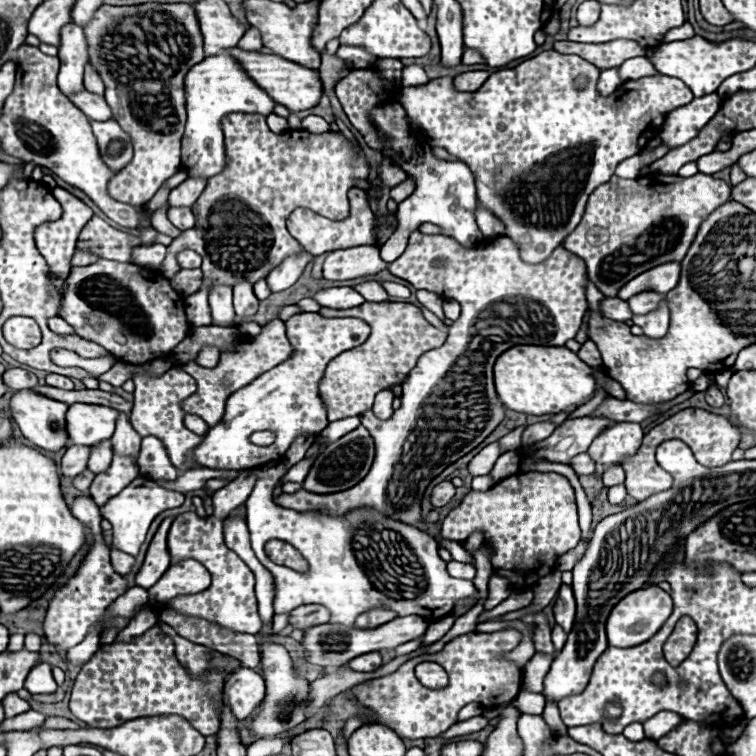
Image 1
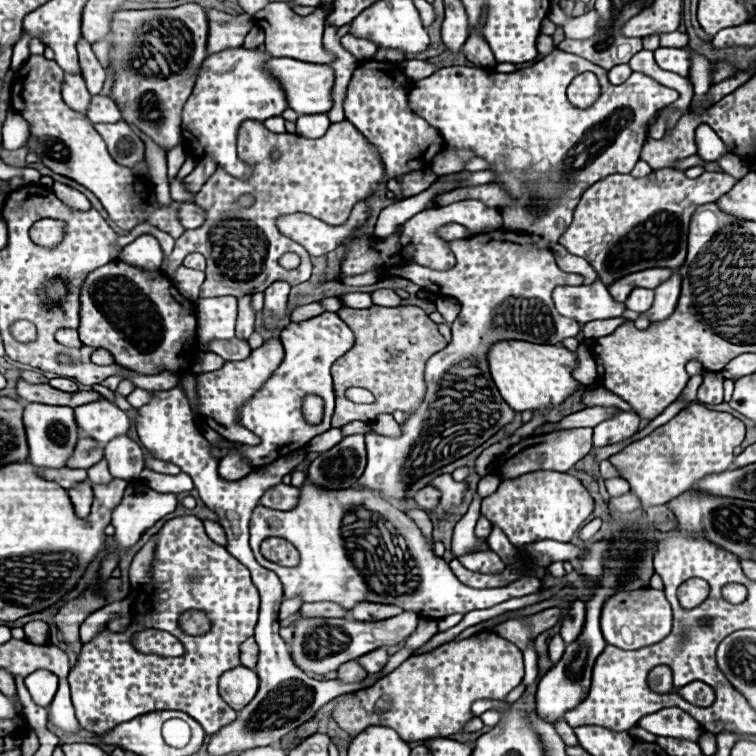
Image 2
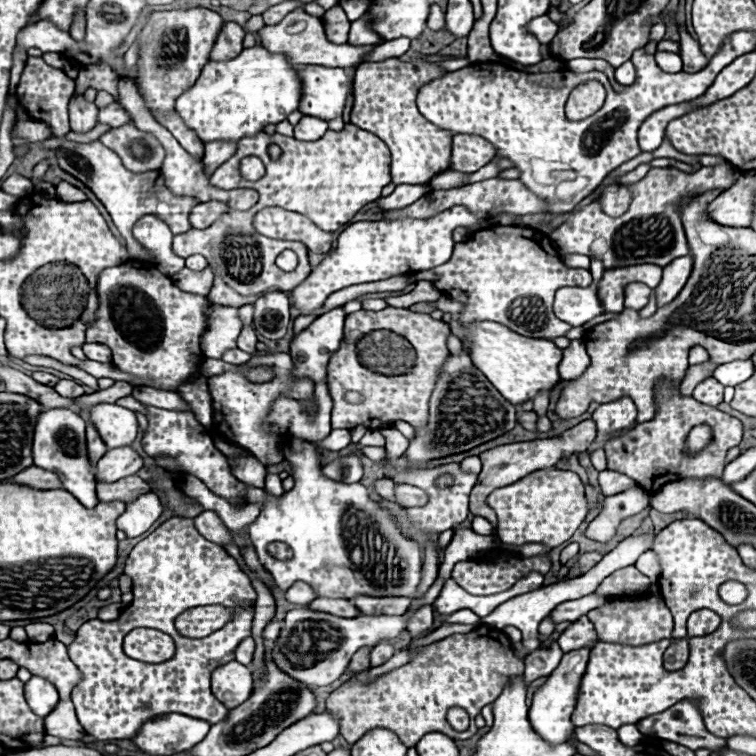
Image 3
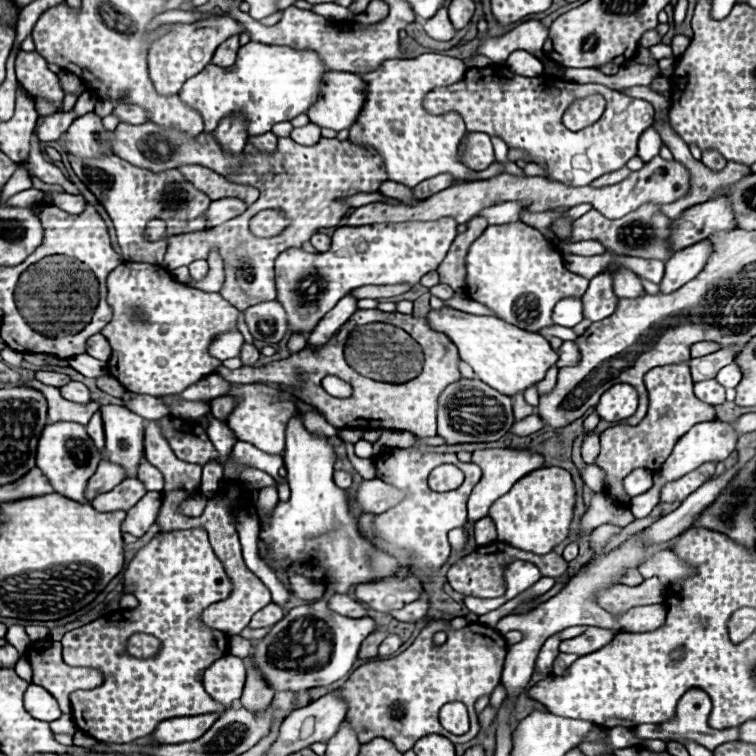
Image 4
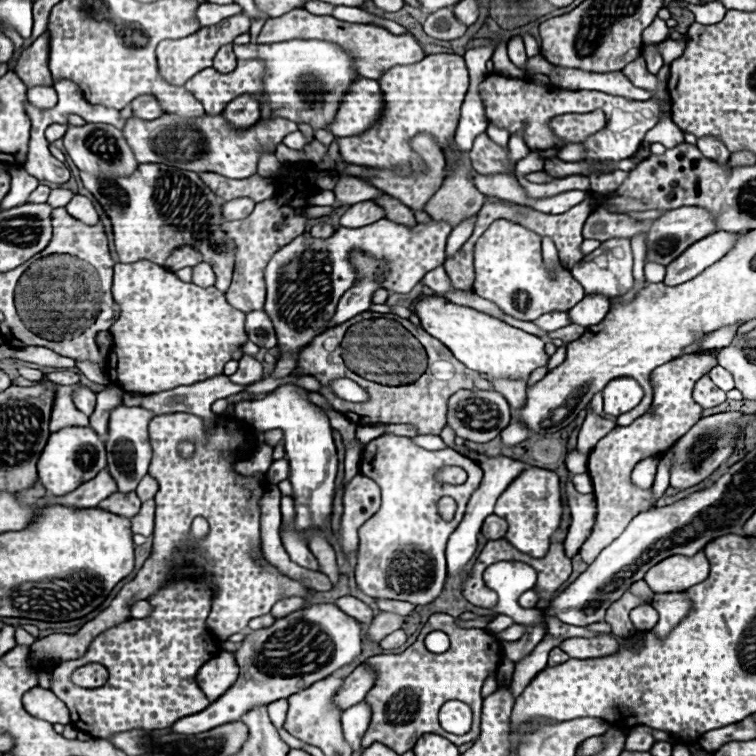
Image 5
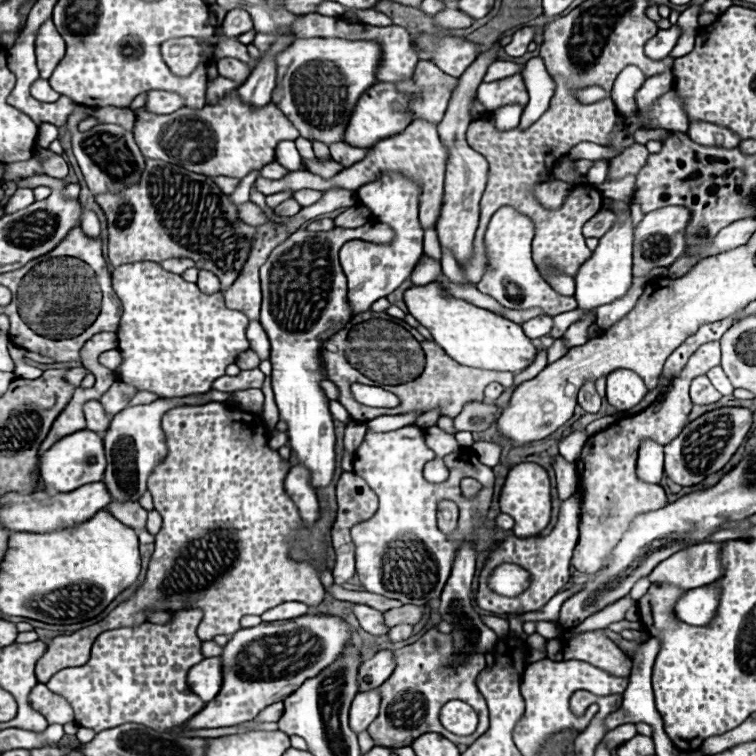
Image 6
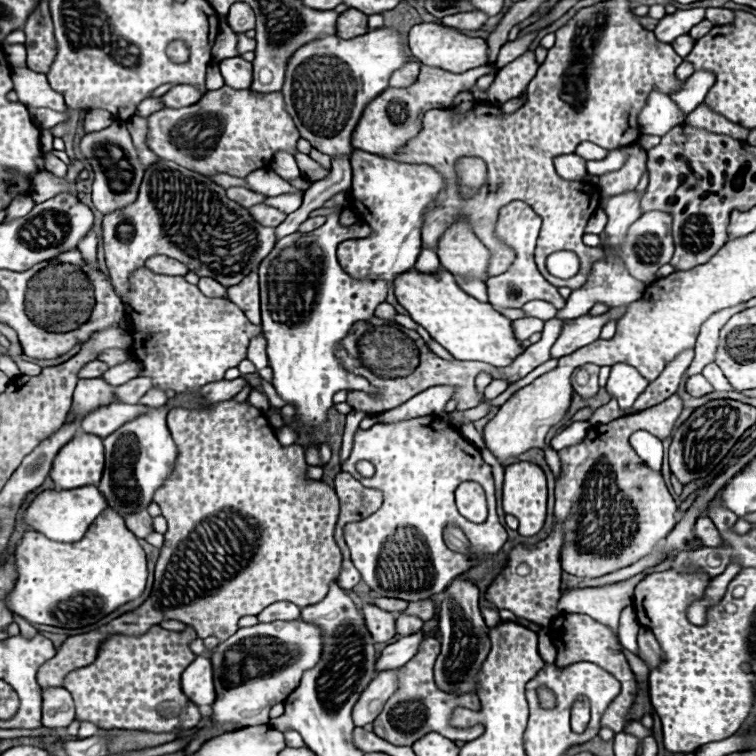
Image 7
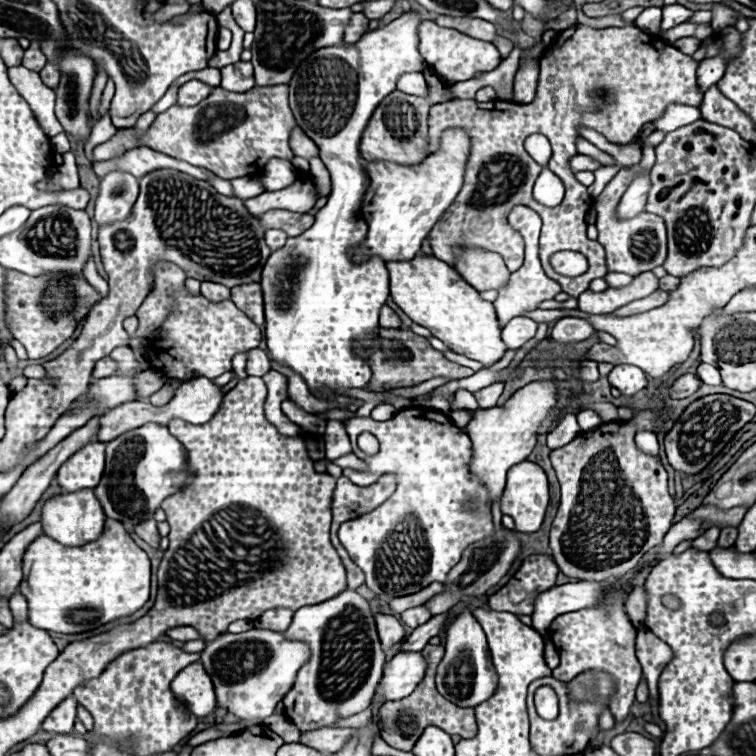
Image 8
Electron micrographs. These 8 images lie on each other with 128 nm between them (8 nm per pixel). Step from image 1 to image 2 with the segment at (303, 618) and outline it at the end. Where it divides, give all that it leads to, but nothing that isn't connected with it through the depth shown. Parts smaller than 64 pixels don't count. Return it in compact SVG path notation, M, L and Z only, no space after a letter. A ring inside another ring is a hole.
M302 604L300 616L304 618L344 618L350 612L338 604Z

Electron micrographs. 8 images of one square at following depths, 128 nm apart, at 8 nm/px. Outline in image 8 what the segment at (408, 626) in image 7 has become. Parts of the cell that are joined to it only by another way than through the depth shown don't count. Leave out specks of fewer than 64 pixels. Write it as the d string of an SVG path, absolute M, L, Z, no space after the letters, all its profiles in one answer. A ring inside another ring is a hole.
M422 604L422 606L416 606L416 608L410 608L410 610L406 610L406 612L402 612L402 624L406 624L406 626L410 626L410 628L418 628L420 624L424 624L424 622L428 622L432 618L432 614L430 614L430 610Z

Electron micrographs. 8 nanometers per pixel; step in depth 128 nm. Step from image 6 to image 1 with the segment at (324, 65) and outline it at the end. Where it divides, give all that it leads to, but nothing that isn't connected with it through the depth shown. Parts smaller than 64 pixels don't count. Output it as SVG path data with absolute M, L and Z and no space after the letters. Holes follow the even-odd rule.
M220 52L218 56L208 56L198 62L186 74L186 130L182 138L182 166L188 176L204 176L210 178L224 170L226 154L224 154L224 132L222 118L234 112L244 114L272 114L276 102L266 96L250 80L234 60L230 60L228 52Z

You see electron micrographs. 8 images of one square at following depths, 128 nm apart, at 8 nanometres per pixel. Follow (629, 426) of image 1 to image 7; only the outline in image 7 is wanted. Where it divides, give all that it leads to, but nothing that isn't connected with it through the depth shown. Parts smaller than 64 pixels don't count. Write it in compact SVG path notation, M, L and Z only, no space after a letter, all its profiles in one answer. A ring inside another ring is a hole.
M614 364L606 390L618 400L620 410L628 414L634 400L646 390L646 386L648 386L648 380L634 366Z

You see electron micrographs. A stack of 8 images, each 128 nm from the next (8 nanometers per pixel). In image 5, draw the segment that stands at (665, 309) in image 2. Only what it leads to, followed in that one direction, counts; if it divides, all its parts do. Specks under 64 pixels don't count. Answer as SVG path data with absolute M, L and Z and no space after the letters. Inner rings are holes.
M718 230L698 240L698 244L692 244L690 248L686 248L686 252L682 252L682 256L678 256L678 260L674 260L674 264L666 268L664 284L676 286L686 280L692 280L704 268L720 260L732 248L732 244L736 244L740 234L744 232L720 232Z

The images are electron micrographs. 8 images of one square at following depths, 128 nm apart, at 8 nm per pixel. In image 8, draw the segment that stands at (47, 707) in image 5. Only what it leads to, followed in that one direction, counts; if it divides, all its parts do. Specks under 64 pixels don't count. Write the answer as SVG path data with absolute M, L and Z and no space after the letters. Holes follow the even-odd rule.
M68 696L58 708L50 712L50 716L42 724L42 730L54 734L70 734L74 730L74 720L76 720L76 700Z

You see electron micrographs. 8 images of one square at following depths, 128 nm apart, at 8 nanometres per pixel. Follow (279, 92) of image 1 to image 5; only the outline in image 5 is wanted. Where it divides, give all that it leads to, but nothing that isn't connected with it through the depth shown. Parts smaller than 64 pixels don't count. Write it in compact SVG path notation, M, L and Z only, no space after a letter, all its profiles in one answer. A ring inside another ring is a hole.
M360 78L344 96L330 132L336 138L350 138L370 130L384 114L384 94L376 80Z

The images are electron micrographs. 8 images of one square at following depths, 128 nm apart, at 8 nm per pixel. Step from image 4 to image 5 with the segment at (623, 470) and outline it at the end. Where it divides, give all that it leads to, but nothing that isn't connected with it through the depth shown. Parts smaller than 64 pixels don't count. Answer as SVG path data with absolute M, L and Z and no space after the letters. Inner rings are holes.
M696 352L658 366L650 376L654 388L654 400L650 410L628 426L616 426L588 454L588 474L592 478L596 498L596 522L590 536L578 550L586 564L592 564L602 552L602 548L614 542L638 512L656 506L656 498L650 490L642 490L632 484L630 472L634 464L638 464L642 458L656 454L662 456L660 452L666 452L680 436L686 434L686 430L690 430L700 420L702 408L692 400L692 388L698 378L710 372L712 366L716 366L716 352Z

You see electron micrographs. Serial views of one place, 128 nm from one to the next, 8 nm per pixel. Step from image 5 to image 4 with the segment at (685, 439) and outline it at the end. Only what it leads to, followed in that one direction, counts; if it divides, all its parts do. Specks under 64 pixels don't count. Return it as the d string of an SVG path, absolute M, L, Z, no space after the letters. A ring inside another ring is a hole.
M718 462L702 464L702 468L696 468L694 472L688 472L686 476L666 484L660 494L660 502L682 502L686 496L690 496L694 490L698 490L706 480L710 480L716 472Z

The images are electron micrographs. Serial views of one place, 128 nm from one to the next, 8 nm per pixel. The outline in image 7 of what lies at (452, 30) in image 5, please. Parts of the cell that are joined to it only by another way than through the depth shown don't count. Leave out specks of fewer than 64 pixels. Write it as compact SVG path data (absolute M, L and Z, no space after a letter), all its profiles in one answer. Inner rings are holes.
M464 12L462 16L446 16L442 20L442 24L450 26L450 28L458 28L458 30L476 32L486 24L486 20L488 20L488 16L484 12Z

